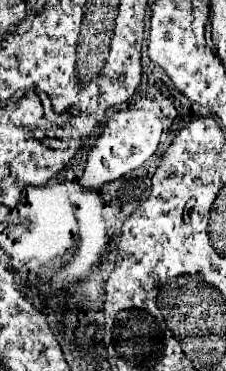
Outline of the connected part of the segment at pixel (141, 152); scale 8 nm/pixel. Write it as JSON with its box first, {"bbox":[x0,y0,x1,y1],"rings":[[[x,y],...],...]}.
{"bbox":[79,110,163,190],"rings":[[[123,110],[123,112],[113,114],[105,122],[103,132],[97,136],[91,152],[87,154],[87,164],[85,164],[79,184],[87,190],[101,190],[107,183],[139,168],[157,150],[159,140],[161,140],[161,132],[163,132],[163,124],[161,124],[159,116],[153,112]]]}

